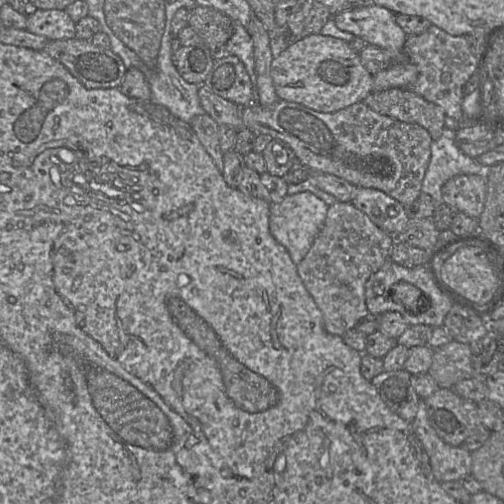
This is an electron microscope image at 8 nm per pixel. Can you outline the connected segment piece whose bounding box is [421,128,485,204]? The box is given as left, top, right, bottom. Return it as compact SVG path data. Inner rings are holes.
M444 128L442 136L431 142L431 155L421 191L442 204L442 186L452 177L465 174L485 174L476 159L463 153L455 143L456 131Z

